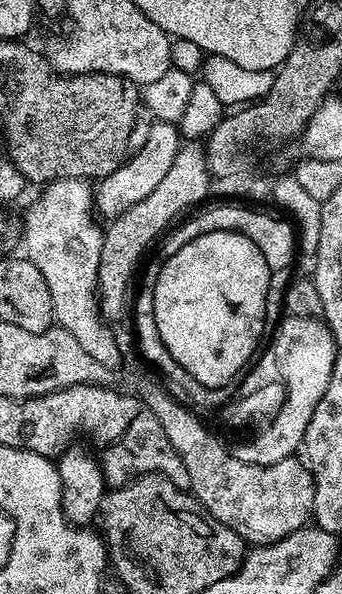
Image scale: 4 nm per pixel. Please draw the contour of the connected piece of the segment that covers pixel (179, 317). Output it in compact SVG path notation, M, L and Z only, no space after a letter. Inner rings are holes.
M237 231L204 234L195 238L195 242L187 242L179 254L164 257L153 287L155 326L159 326L159 338L163 338L163 346L171 350L171 358L204 388L227 386L238 379L258 355L263 344L264 304L270 279L271 271L259 247Z

